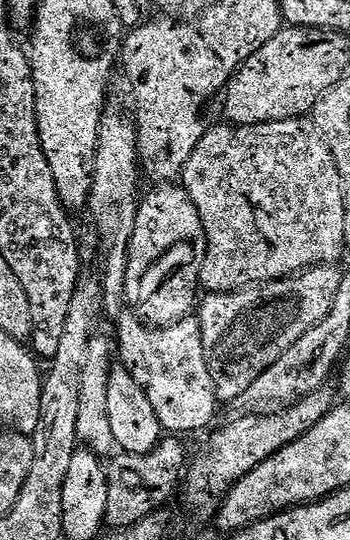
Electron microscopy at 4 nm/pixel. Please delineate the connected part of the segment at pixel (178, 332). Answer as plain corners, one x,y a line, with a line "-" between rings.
123,312
116,319
118,326
118,342
116,338
117,361
144,388
148,401
152,403
152,412
156,412
156,420
160,420
163,431
174,436
187,436
193,430
202,430
214,418
220,409
216,388
212,380
212,372
208,372
208,360
204,352
202,339
202,323
197,317
191,316
173,322
171,326
152,326
142,321
133,312

